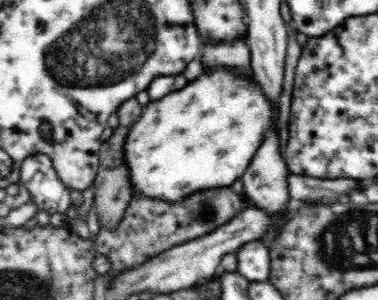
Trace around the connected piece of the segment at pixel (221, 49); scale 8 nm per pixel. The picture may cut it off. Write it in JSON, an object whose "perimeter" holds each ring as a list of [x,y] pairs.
{"perimeter":[[[238,37],[229,43],[226,41],[203,43],[201,61],[205,69],[227,66],[245,76],[252,76],[250,49],[246,46],[244,37]]]}

